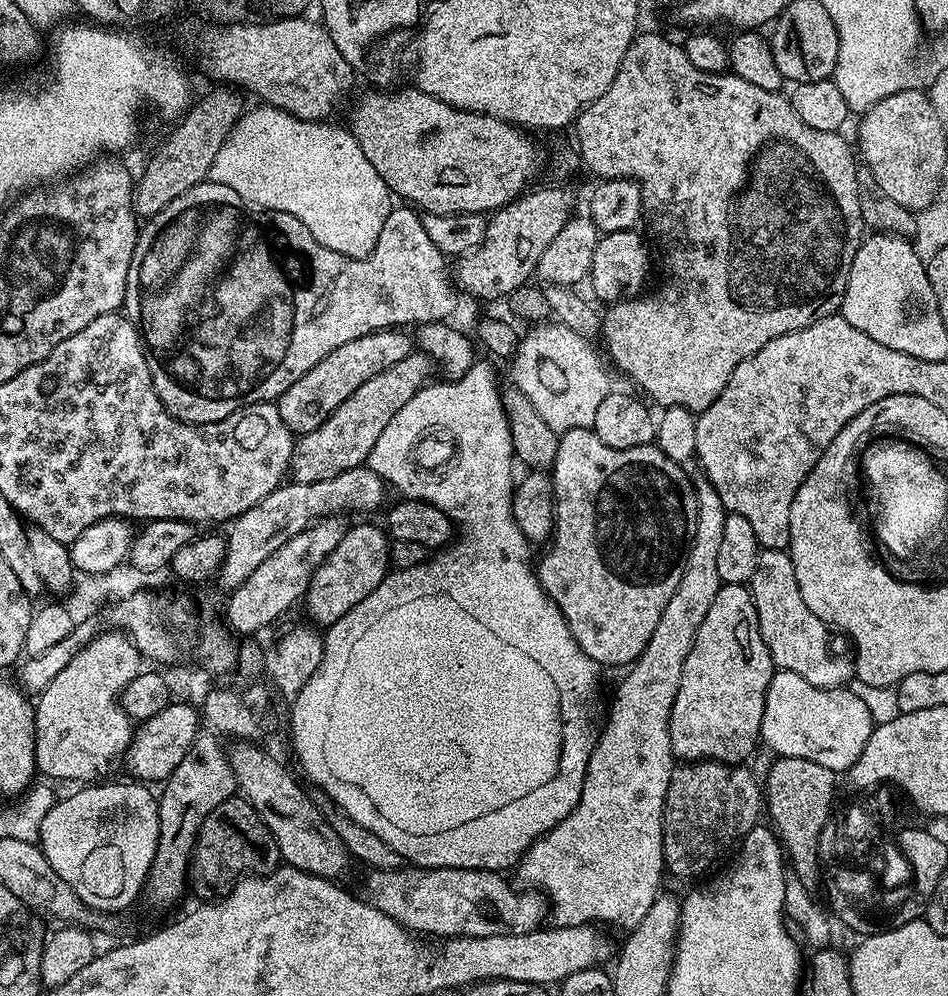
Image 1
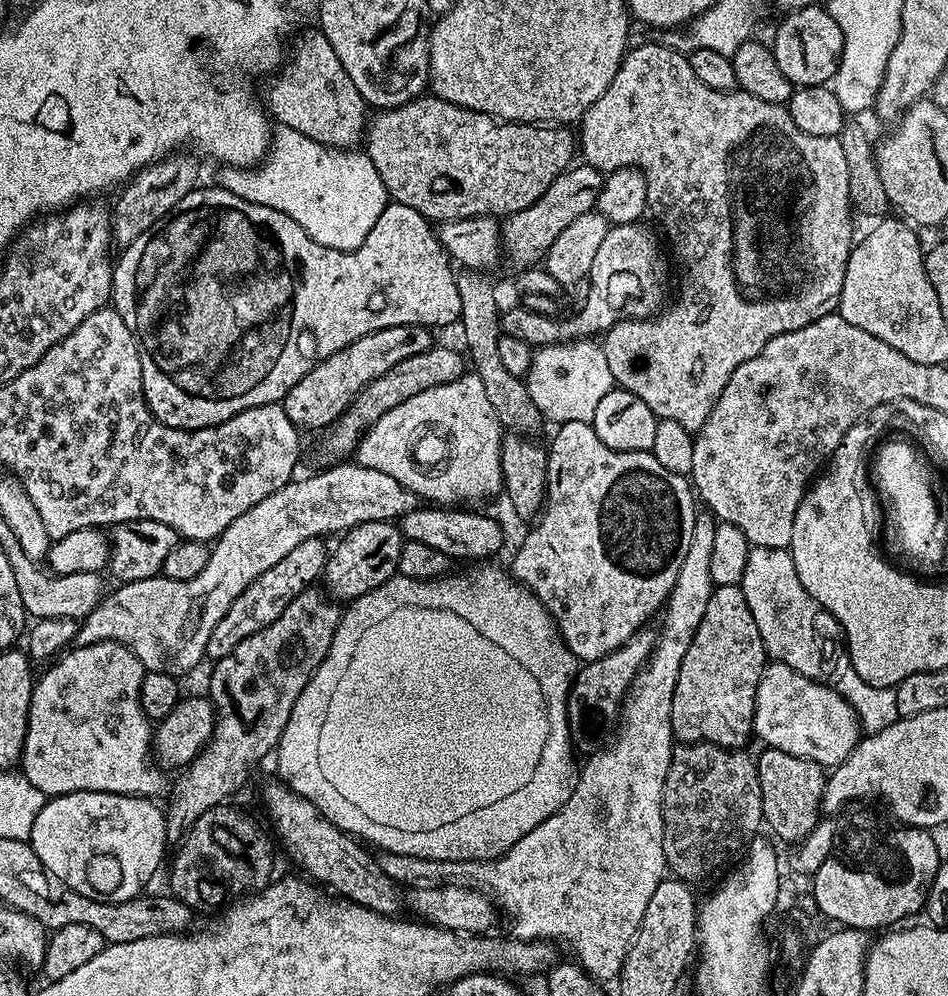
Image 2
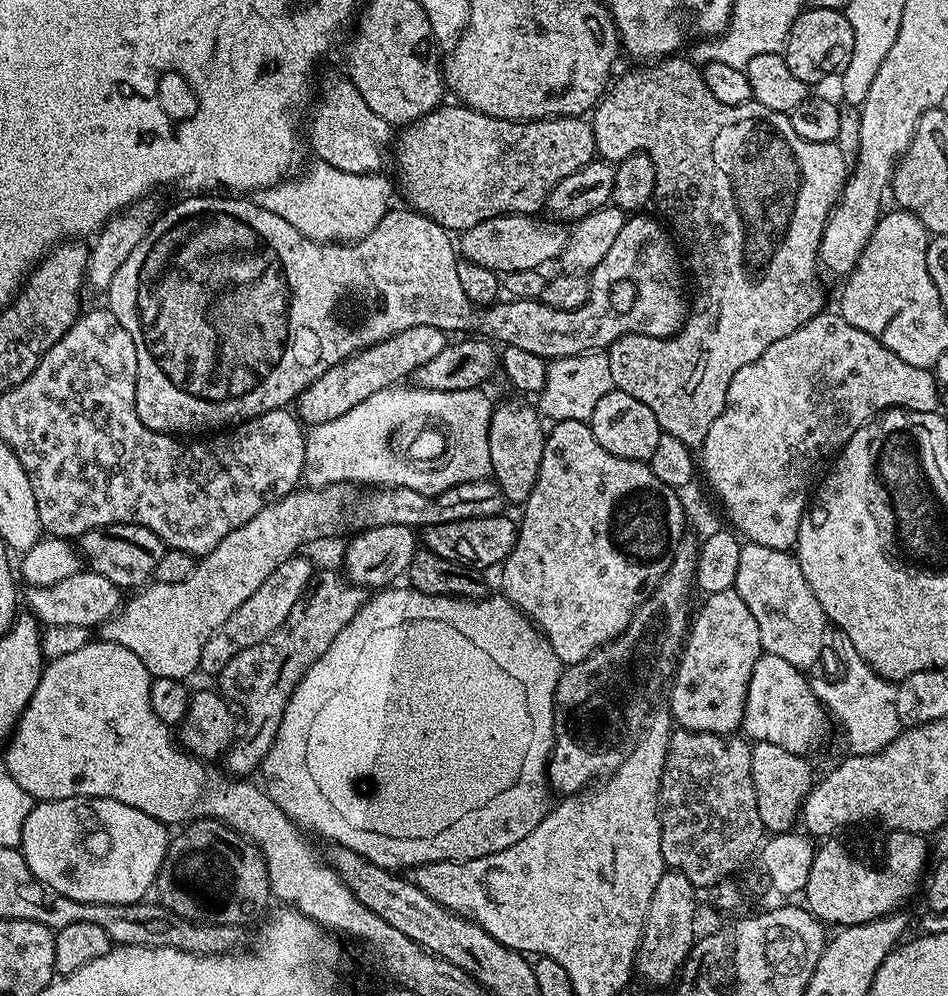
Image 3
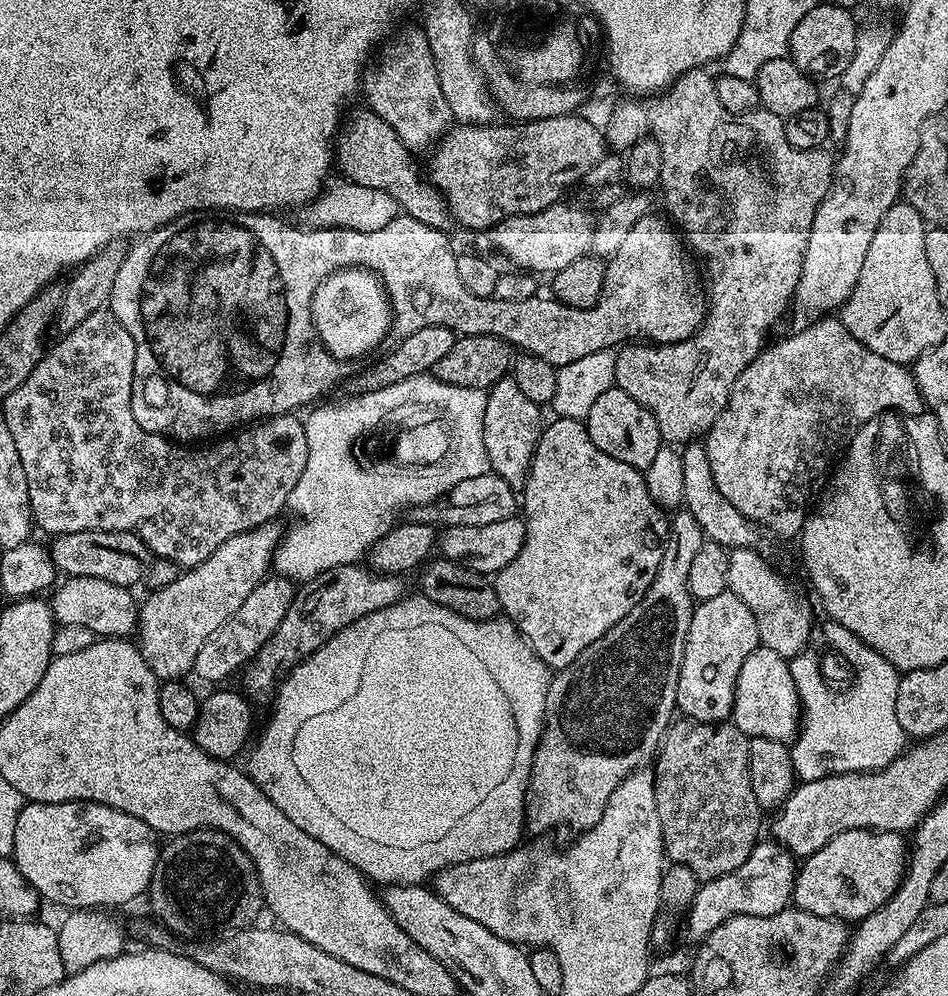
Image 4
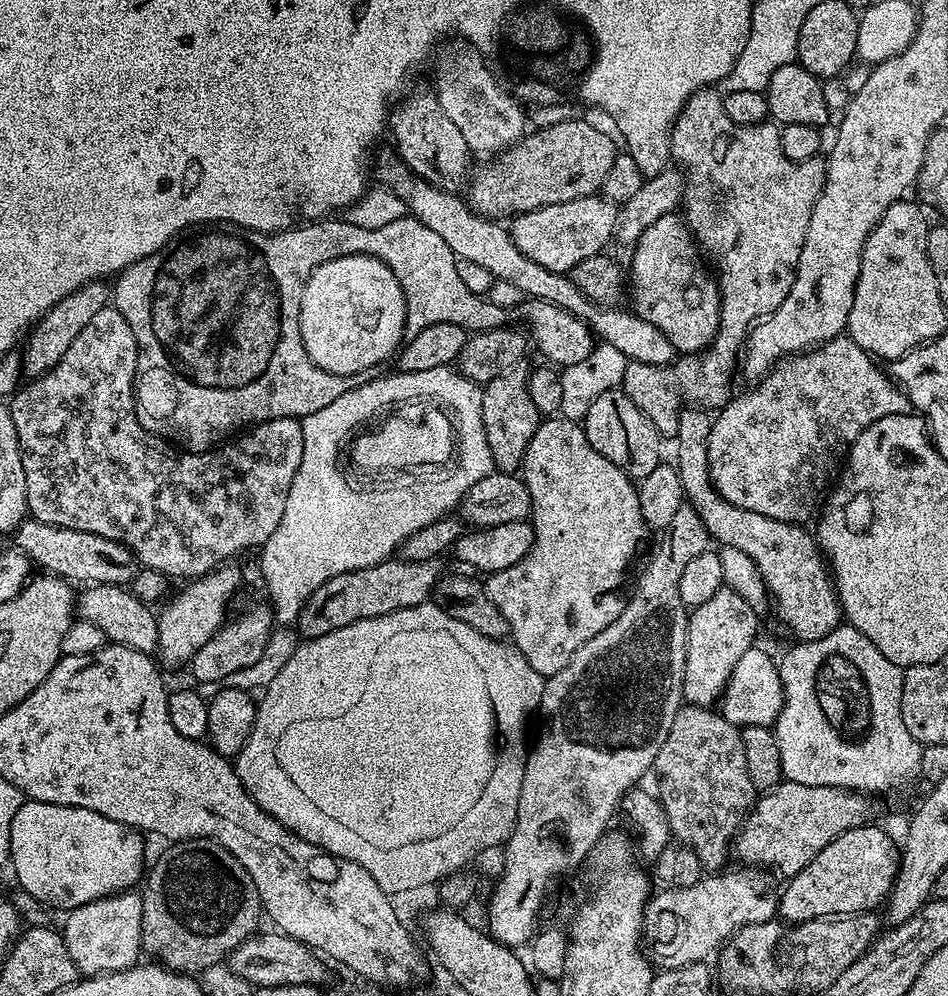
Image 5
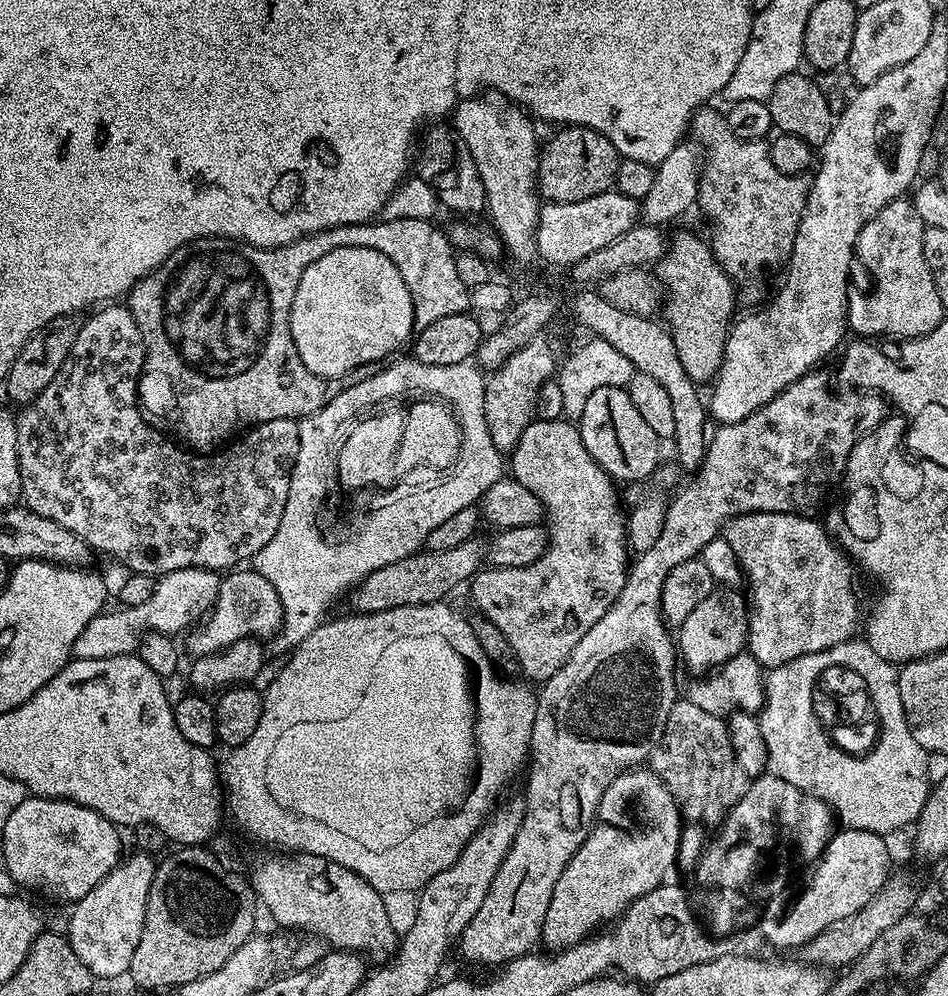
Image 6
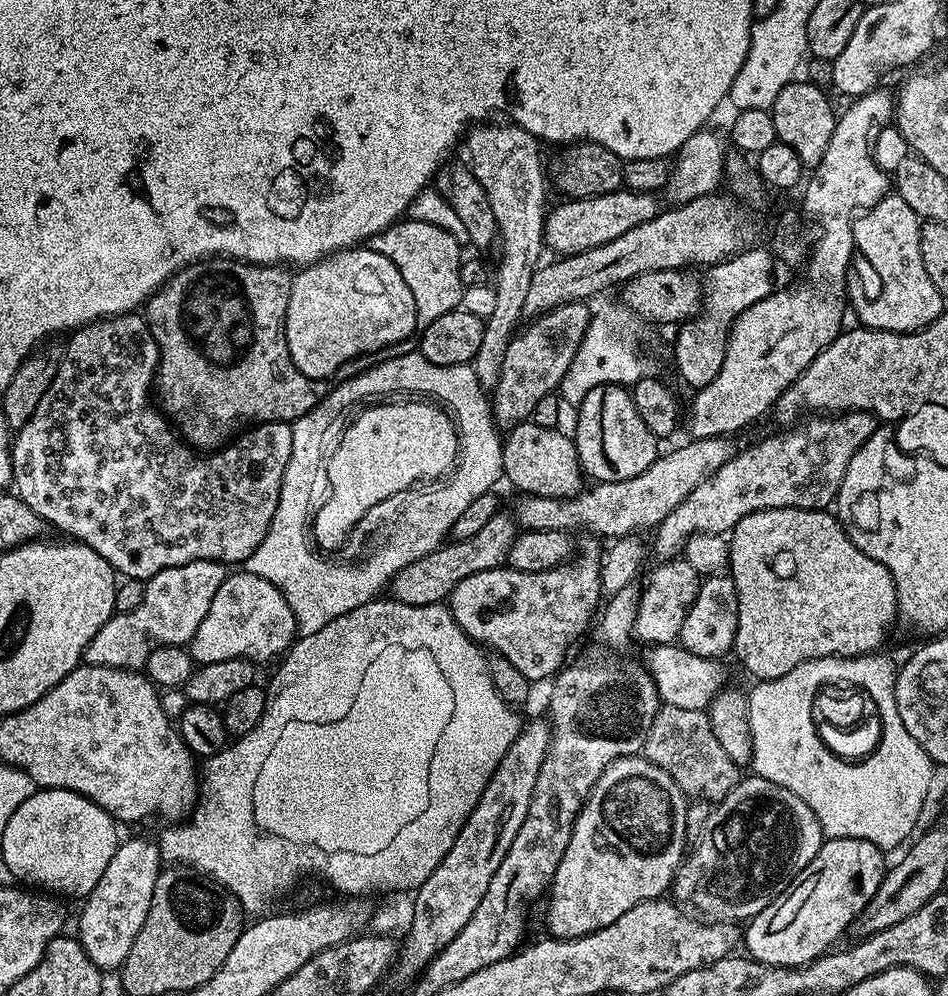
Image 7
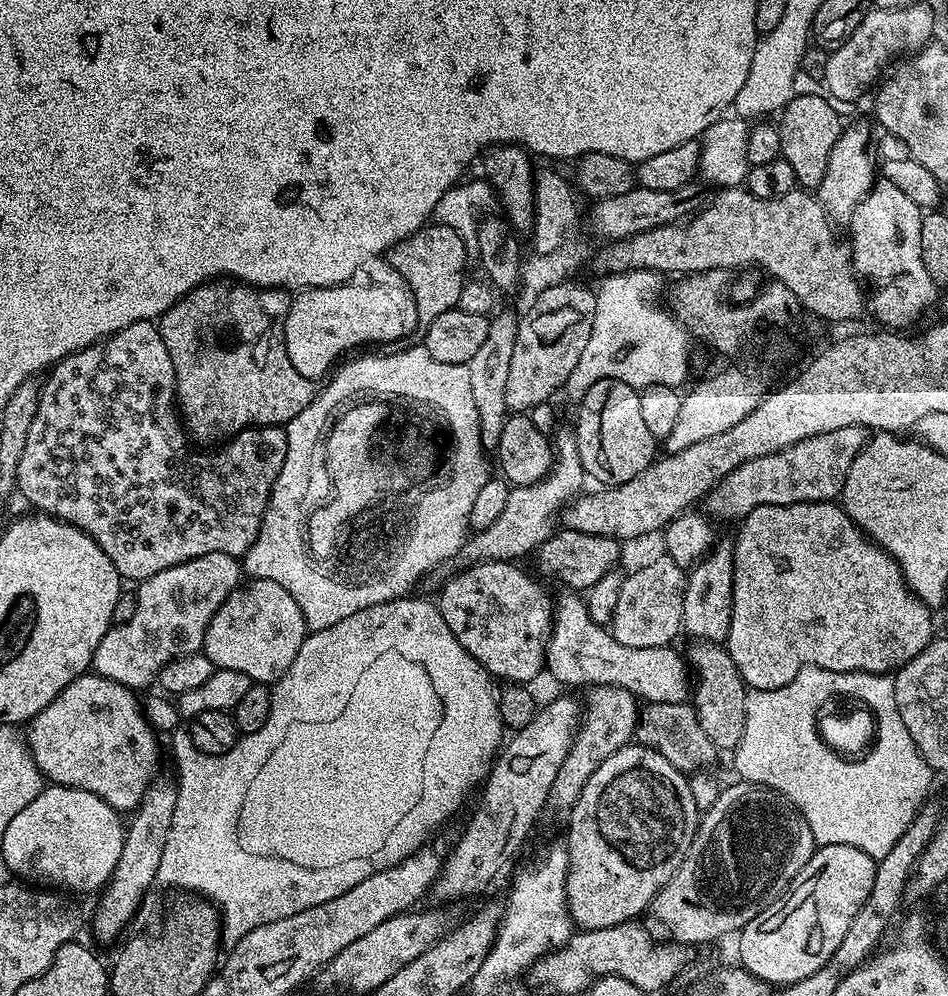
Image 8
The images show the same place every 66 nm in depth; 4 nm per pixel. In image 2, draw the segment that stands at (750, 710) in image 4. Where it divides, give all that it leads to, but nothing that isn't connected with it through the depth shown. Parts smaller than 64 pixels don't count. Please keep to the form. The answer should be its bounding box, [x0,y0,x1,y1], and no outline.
[752,662,862,766]

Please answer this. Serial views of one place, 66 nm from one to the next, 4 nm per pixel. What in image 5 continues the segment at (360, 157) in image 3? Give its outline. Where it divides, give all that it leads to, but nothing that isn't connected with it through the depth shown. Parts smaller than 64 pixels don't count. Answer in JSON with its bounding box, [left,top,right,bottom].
[379,156,677,364]

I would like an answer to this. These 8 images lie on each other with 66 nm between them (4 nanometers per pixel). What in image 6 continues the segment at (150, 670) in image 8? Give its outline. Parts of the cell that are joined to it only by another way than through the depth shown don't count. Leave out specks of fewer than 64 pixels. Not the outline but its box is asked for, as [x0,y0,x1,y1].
[73,568,221,660]

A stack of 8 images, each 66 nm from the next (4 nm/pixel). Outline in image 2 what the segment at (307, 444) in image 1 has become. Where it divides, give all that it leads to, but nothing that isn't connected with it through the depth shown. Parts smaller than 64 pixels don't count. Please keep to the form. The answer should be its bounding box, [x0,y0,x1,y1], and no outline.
[323,346,465,458]

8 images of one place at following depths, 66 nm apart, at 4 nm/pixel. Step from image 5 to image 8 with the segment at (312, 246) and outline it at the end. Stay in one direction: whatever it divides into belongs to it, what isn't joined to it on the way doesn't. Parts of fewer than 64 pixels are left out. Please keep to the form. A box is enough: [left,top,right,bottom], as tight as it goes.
[159,222,466,446]

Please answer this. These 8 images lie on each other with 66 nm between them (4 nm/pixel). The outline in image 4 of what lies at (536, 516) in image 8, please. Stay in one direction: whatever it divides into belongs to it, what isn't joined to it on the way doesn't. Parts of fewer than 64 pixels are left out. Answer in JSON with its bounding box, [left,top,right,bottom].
[243,563,406,697]

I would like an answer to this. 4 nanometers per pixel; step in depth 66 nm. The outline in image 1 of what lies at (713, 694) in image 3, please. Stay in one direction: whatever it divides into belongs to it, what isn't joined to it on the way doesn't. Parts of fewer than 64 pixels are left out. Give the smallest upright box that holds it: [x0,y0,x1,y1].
[670,584,773,765]

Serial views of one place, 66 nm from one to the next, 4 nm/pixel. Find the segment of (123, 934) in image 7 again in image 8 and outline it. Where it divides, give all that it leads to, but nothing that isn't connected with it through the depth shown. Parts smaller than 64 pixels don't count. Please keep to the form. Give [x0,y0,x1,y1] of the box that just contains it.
[92,779,177,936]

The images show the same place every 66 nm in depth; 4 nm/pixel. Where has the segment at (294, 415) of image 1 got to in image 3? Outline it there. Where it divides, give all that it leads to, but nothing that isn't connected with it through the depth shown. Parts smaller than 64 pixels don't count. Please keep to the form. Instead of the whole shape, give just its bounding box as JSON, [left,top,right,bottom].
[294,326,450,426]

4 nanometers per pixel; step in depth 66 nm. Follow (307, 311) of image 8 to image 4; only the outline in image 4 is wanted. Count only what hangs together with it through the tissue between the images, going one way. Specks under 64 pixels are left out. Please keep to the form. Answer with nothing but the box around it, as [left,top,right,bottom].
[312,268,392,362]

